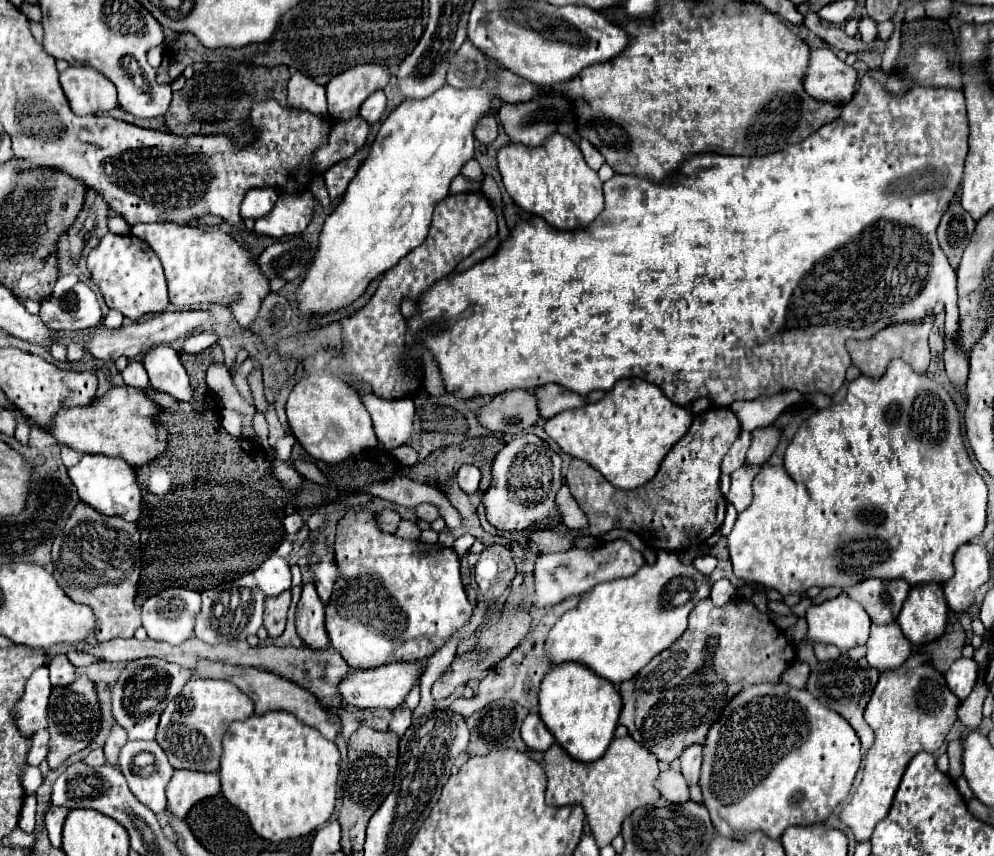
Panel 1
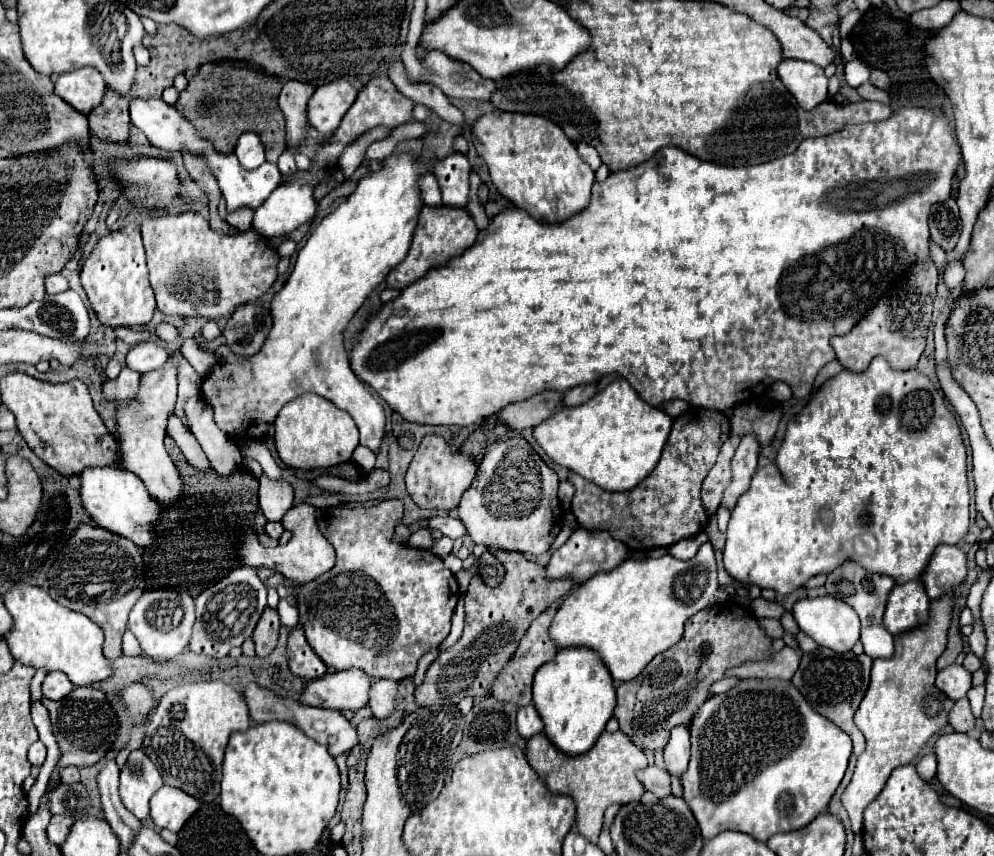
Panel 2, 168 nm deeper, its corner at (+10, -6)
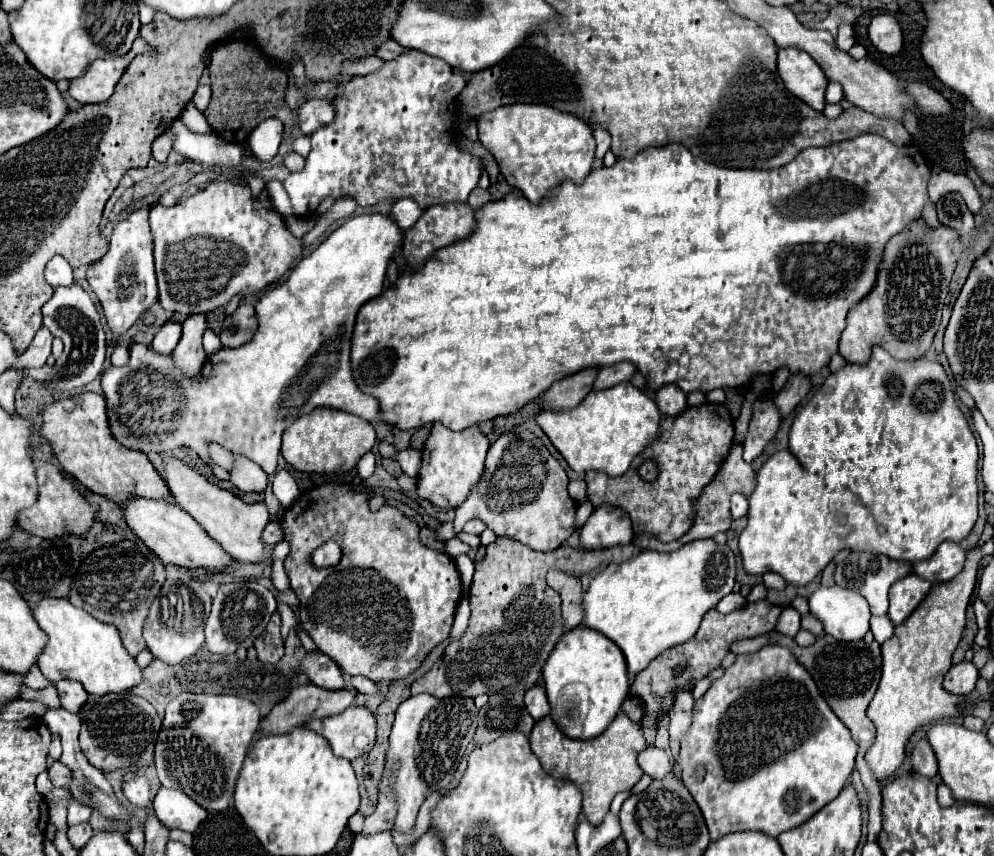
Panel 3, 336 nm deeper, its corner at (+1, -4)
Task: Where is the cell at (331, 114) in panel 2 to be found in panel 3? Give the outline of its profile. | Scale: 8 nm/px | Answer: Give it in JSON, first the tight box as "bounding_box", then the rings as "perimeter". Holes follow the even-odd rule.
{"bounding_box":[298,98,336,134],"perimeter":[[[328,98],[308,100],[298,110],[298,124],[304,134],[312,134],[312,132],[328,126],[332,118],[336,118],[336,108],[334,108],[334,102]]]}

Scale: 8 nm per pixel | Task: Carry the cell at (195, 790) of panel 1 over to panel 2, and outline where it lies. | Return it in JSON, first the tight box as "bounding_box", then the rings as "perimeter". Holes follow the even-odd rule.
{"bounding_box":[151,786,199,832],"perimeter":[[[163,786],[151,798],[151,820],[157,828],[179,832],[187,818],[191,818],[191,814],[195,814],[197,808],[199,808],[197,798],[191,798],[189,794],[173,786]]]}

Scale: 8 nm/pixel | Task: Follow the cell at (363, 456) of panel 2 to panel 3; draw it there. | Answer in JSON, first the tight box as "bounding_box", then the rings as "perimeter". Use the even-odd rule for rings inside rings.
{"bounding_box":[358,452,376,480],"perimeter":[[[368,452],[358,462],[358,476],[366,480],[366,478],[370,478],[374,474],[374,468],[376,468],[376,456],[372,452]]]}

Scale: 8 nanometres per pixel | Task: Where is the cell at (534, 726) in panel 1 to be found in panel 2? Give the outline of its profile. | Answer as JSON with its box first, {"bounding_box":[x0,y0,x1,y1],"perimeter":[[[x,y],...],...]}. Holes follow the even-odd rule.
{"bounding_box":[517,704,543,740],"perimeter":[[[533,704],[519,708],[519,712],[517,712],[517,730],[525,740],[539,734],[539,732],[543,732],[543,720],[541,720],[541,716],[535,710]]]}

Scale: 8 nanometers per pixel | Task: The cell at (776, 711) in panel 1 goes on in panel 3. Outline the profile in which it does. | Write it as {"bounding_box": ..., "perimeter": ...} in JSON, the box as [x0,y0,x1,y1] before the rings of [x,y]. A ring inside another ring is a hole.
{"bounding_box":[678,644,858,840],"perimeter":[[[768,644],[756,654],[738,656],[734,666],[730,666],[720,680],[714,680],[712,688],[696,700],[694,720],[684,738],[678,764],[682,768],[684,786],[702,810],[710,840],[740,830],[756,830],[776,838],[780,832],[810,820],[842,792],[854,770],[856,752],[858,744],[848,728],[830,710],[794,654],[784,646]],[[696,764],[706,766],[706,778],[702,782],[694,780]]]}

